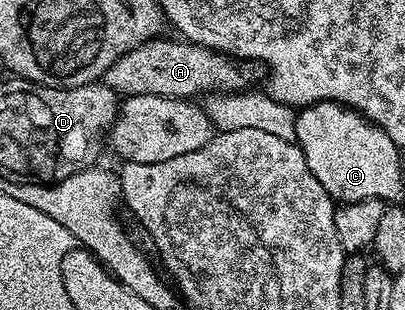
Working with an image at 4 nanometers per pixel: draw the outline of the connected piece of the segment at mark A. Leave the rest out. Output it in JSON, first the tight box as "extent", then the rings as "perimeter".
{"extent":[104,36,253,100],"perimeter":[[[158,36],[152,42],[144,42],[136,46],[131,52],[119,56],[105,72],[104,85],[118,94],[118,96],[143,96],[154,94],[164,98],[183,98],[186,100],[196,99],[196,94],[212,96],[218,92],[223,94],[236,94],[244,91],[245,86],[252,80],[253,74],[249,70],[241,70],[242,63],[229,57],[228,54],[220,54],[218,50],[208,50],[188,40],[176,40],[167,42],[163,36]]]}

